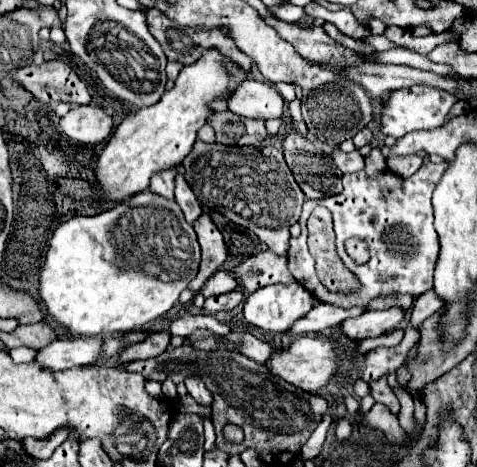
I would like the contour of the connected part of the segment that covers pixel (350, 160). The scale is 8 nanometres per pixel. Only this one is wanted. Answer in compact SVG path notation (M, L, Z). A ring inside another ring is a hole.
M335 150L331 158L333 158L333 162L337 164L337 168L339 168L341 172L361 172L361 170L365 168L363 156L361 156L357 150L353 150L353 152L349 152L349 154L345 154L345 152L341 152L341 150Z

